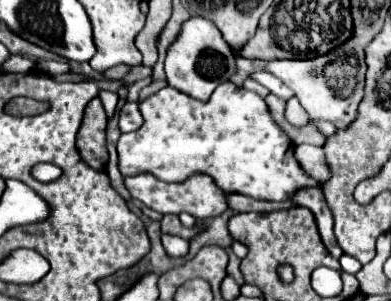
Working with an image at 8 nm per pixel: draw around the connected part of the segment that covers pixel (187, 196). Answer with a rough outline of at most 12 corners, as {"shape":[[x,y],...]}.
{"shape":[[149,172],[125,176],[135,200],[159,214],[197,220],[227,210],[205,174],[169,184]]}

